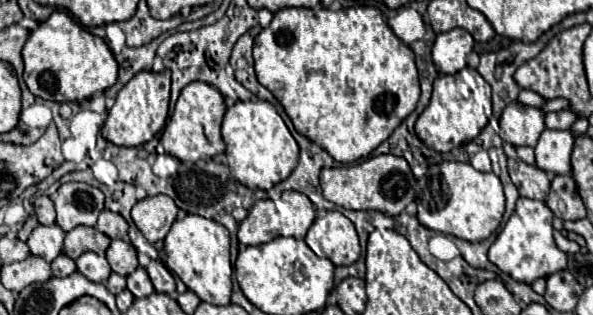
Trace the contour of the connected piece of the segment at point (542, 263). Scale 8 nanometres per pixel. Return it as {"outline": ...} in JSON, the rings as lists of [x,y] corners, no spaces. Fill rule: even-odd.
{"outline":[[[519,197],[513,215],[497,235],[493,245],[489,247],[489,261],[497,265],[503,273],[507,273],[511,279],[527,285],[531,285],[539,277],[563,271],[567,267],[567,255],[555,245],[551,223],[553,223],[553,213],[545,205],[545,201]]]}

